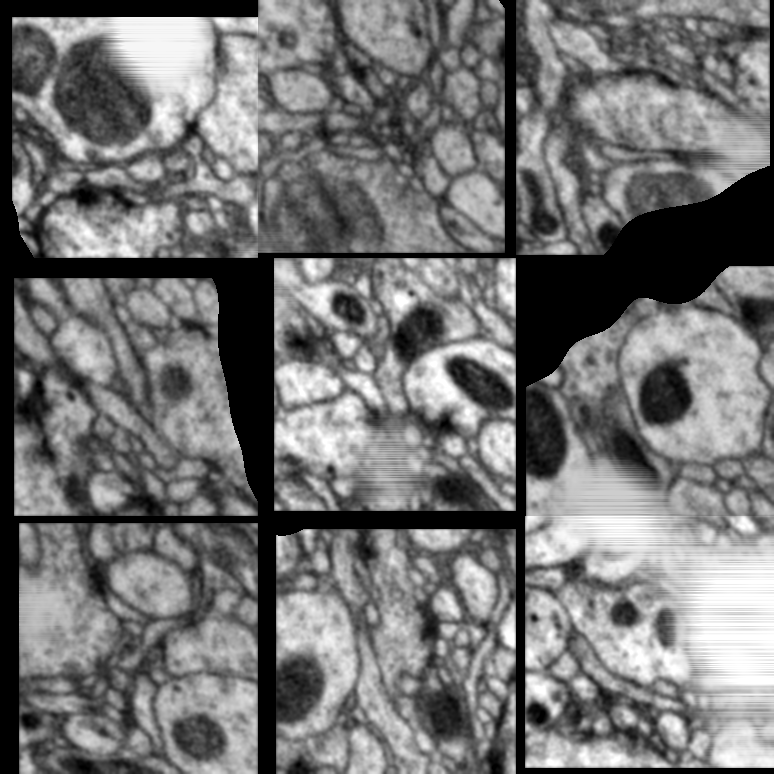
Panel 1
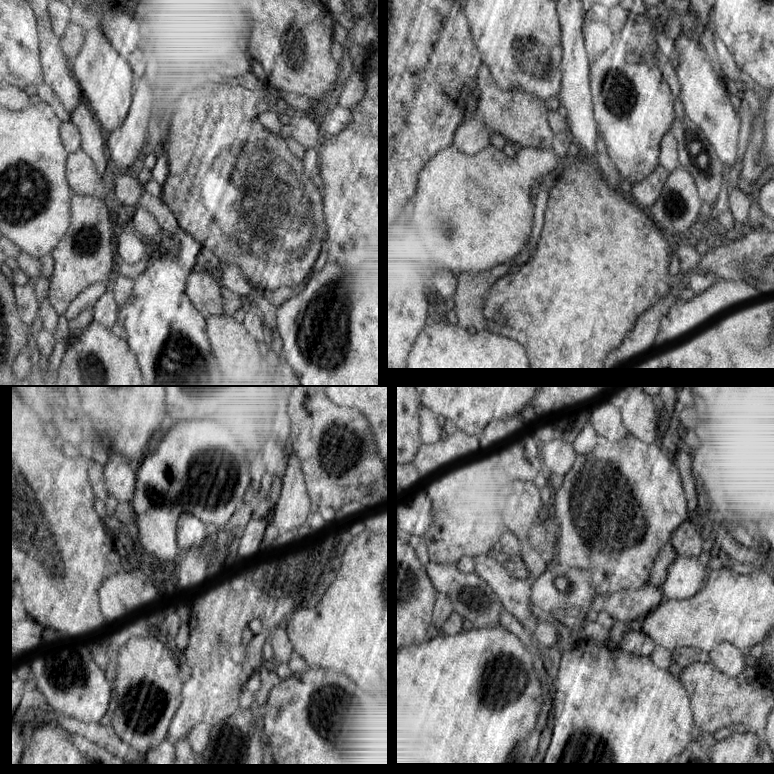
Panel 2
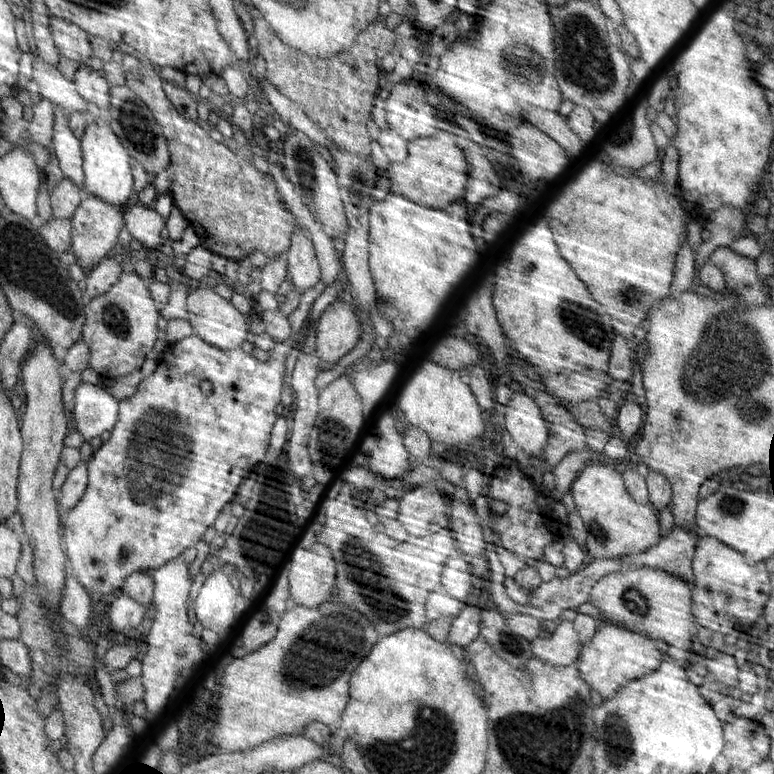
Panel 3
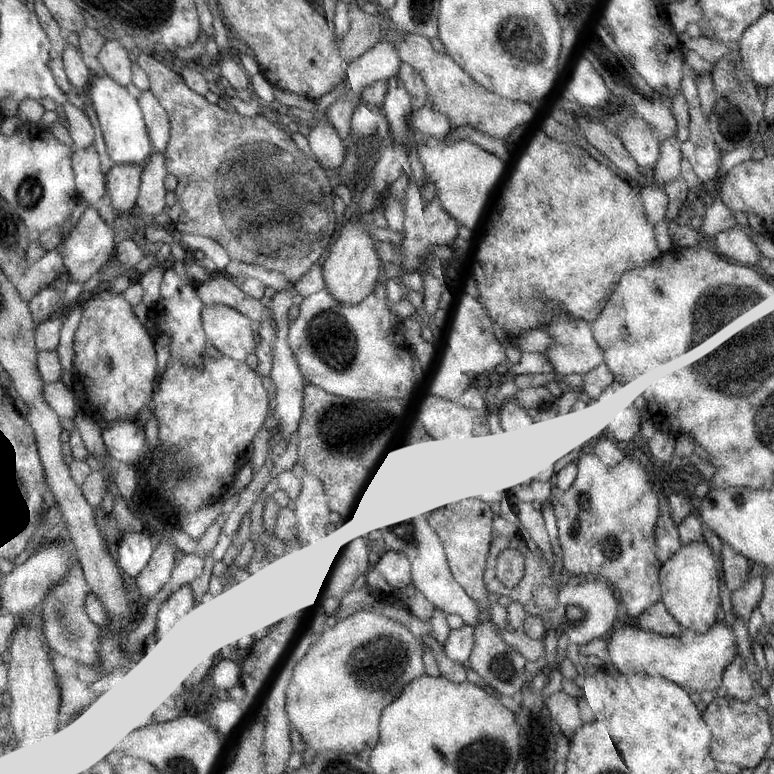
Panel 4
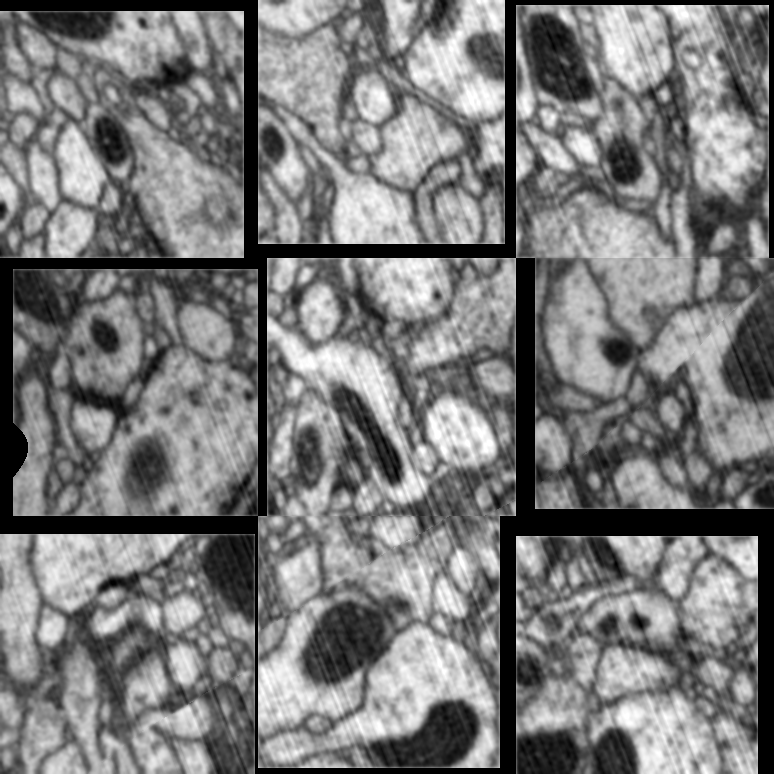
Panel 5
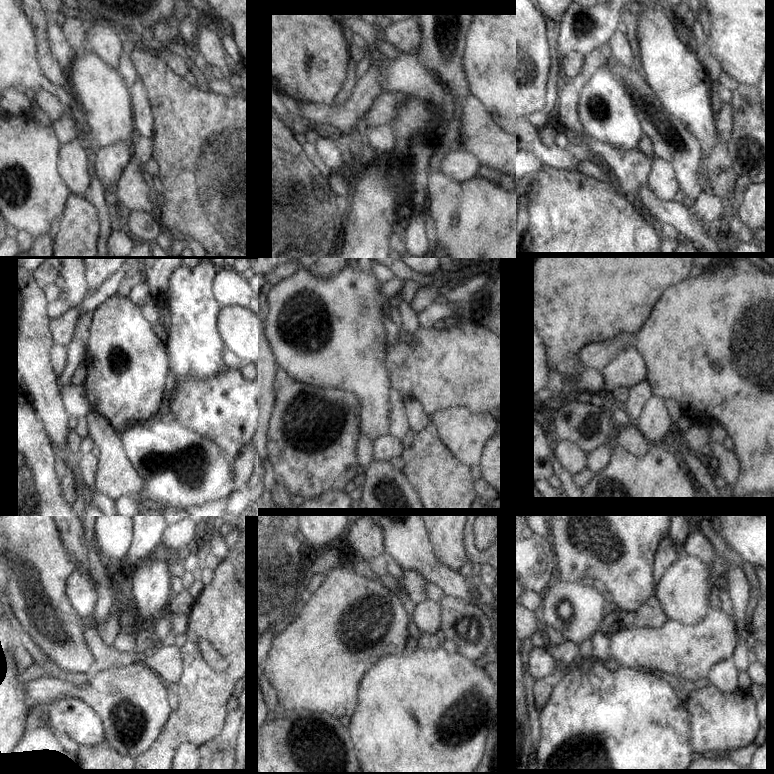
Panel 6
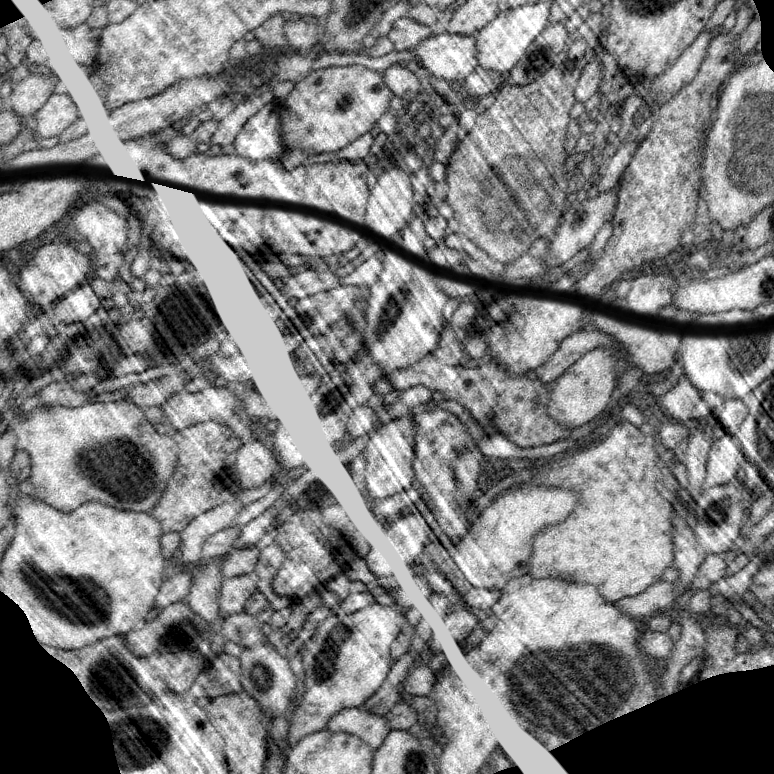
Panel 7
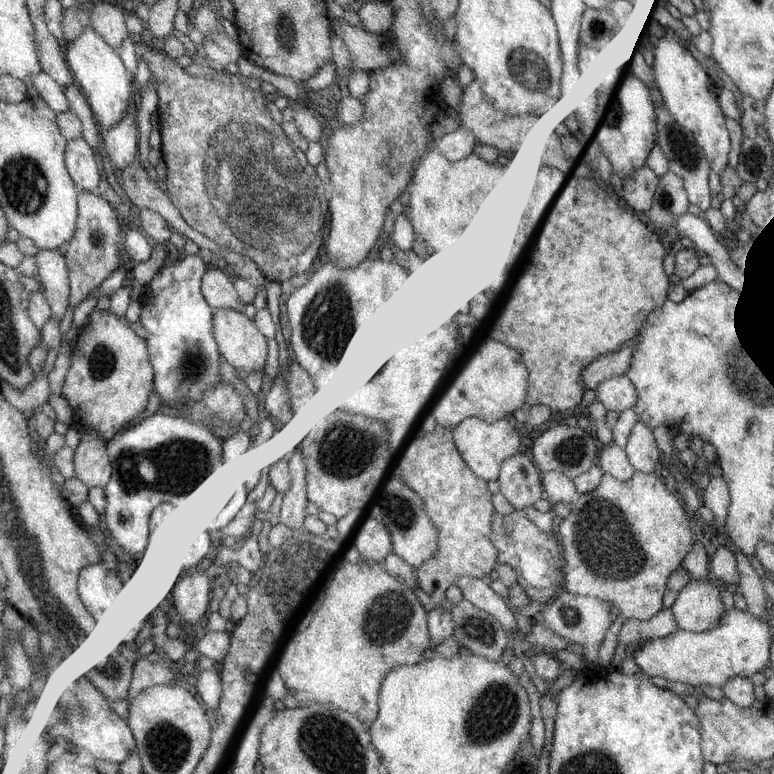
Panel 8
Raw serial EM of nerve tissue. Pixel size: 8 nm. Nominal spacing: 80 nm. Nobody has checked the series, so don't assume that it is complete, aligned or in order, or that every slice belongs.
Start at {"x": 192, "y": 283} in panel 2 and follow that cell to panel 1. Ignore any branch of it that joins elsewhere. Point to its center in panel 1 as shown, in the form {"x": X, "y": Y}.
{"x": 455, "y": 387}

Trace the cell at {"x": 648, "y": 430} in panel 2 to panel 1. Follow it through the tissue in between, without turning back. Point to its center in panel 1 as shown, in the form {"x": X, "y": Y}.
{"x": 673, "y": 729}

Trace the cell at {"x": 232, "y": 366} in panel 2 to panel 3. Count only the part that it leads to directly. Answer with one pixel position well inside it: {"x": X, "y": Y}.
{"x": 220, "y": 324}

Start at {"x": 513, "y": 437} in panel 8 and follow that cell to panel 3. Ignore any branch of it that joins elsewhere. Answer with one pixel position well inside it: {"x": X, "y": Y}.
{"x": 435, "y": 399}

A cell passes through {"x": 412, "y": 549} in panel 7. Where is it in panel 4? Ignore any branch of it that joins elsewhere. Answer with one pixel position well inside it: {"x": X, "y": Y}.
{"x": 516, "y": 422}

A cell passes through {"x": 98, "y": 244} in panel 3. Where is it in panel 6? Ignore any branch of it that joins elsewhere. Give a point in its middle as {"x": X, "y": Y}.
{"x": 111, "y": 162}

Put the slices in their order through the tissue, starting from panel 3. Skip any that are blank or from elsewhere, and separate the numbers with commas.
3, 5, 7, 1, 4, 6, 8, 2

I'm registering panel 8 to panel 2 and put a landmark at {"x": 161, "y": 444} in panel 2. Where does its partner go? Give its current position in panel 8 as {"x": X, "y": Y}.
{"x": 141, "y": 435}

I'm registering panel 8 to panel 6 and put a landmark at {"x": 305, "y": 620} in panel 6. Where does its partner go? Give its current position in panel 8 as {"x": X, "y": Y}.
{"x": 317, "y": 620}

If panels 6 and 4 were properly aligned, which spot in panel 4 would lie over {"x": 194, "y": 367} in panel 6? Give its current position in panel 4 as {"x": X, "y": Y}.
{"x": 184, "y": 371}

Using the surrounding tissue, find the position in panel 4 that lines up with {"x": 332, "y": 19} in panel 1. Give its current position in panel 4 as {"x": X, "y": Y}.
{"x": 158, "y": 372}

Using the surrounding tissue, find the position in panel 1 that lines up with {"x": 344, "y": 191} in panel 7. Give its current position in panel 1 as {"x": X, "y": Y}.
{"x": 312, "y": 44}

